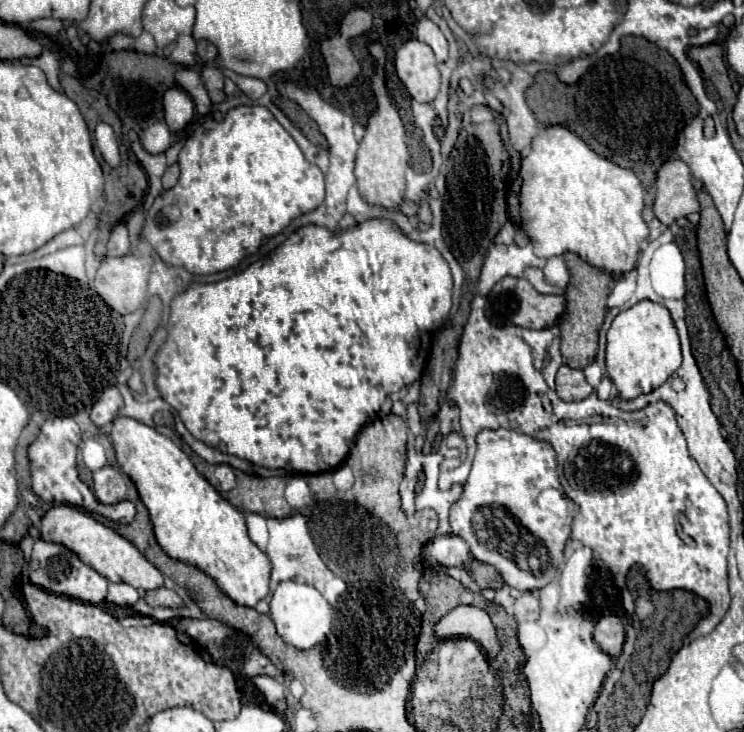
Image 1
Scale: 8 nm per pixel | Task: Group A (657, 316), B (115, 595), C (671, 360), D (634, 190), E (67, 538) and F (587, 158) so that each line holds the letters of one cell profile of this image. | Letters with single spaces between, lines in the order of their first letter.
A C
B
D F
E

